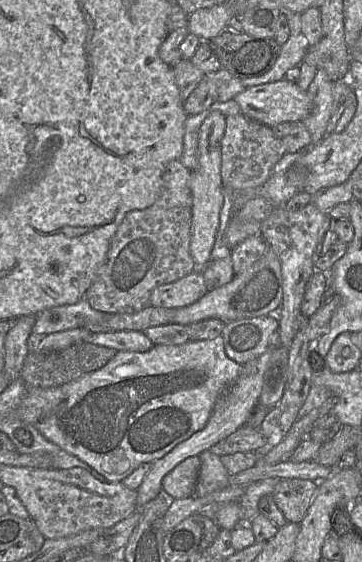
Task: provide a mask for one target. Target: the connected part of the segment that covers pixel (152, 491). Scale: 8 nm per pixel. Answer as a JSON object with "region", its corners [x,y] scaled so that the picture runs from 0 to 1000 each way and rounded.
{"region":[[[765,594],[754,603],[746,619],[715,635],[671,648],[657,671],[624,687],[605,701],[591,719],[583,740],[564,762],[486,792],[448,815],[417,824],[412,838],[378,870],[381,907],[395,906],[448,875],[450,851],[494,824],[522,813],[550,811],[561,802],[580,799],[588,792],[677,756],[691,733],[715,715],[727,687],[727,673],[746,642],[749,625],[771,614],[771,594]]]}

